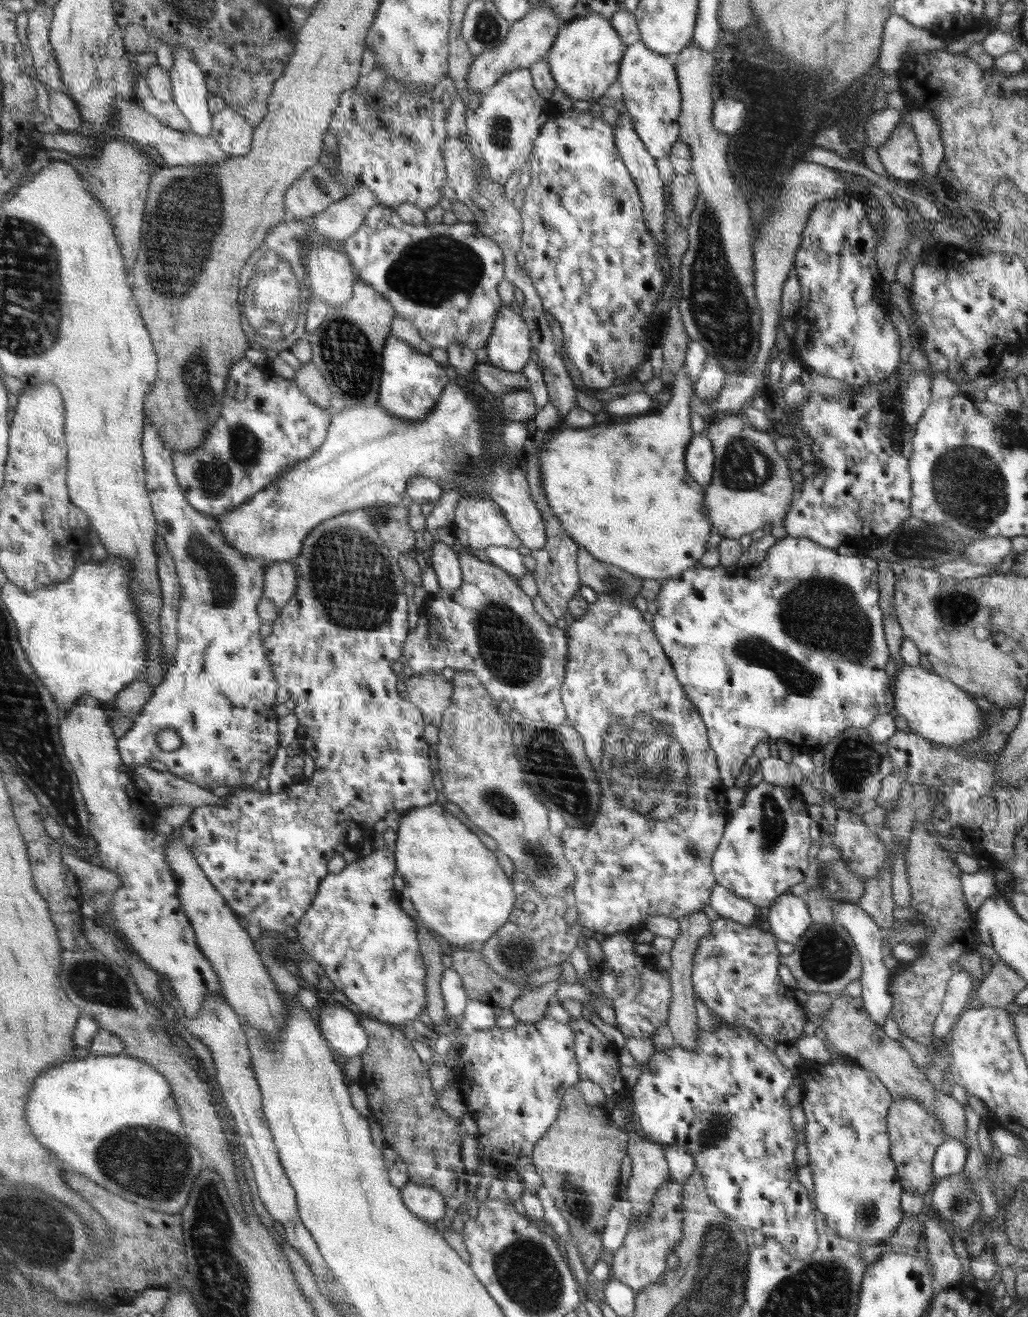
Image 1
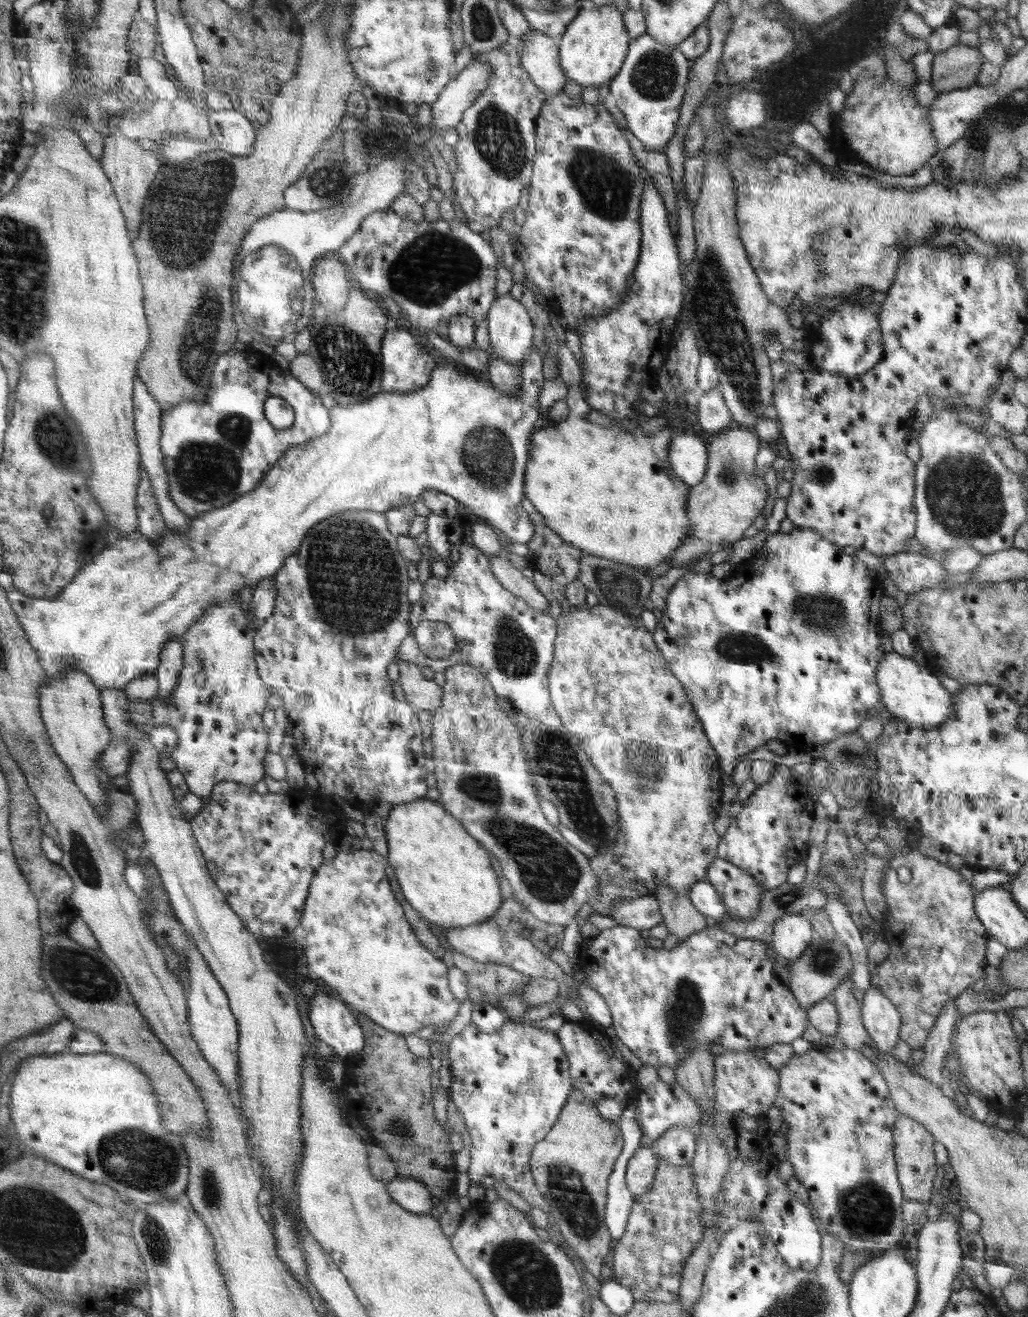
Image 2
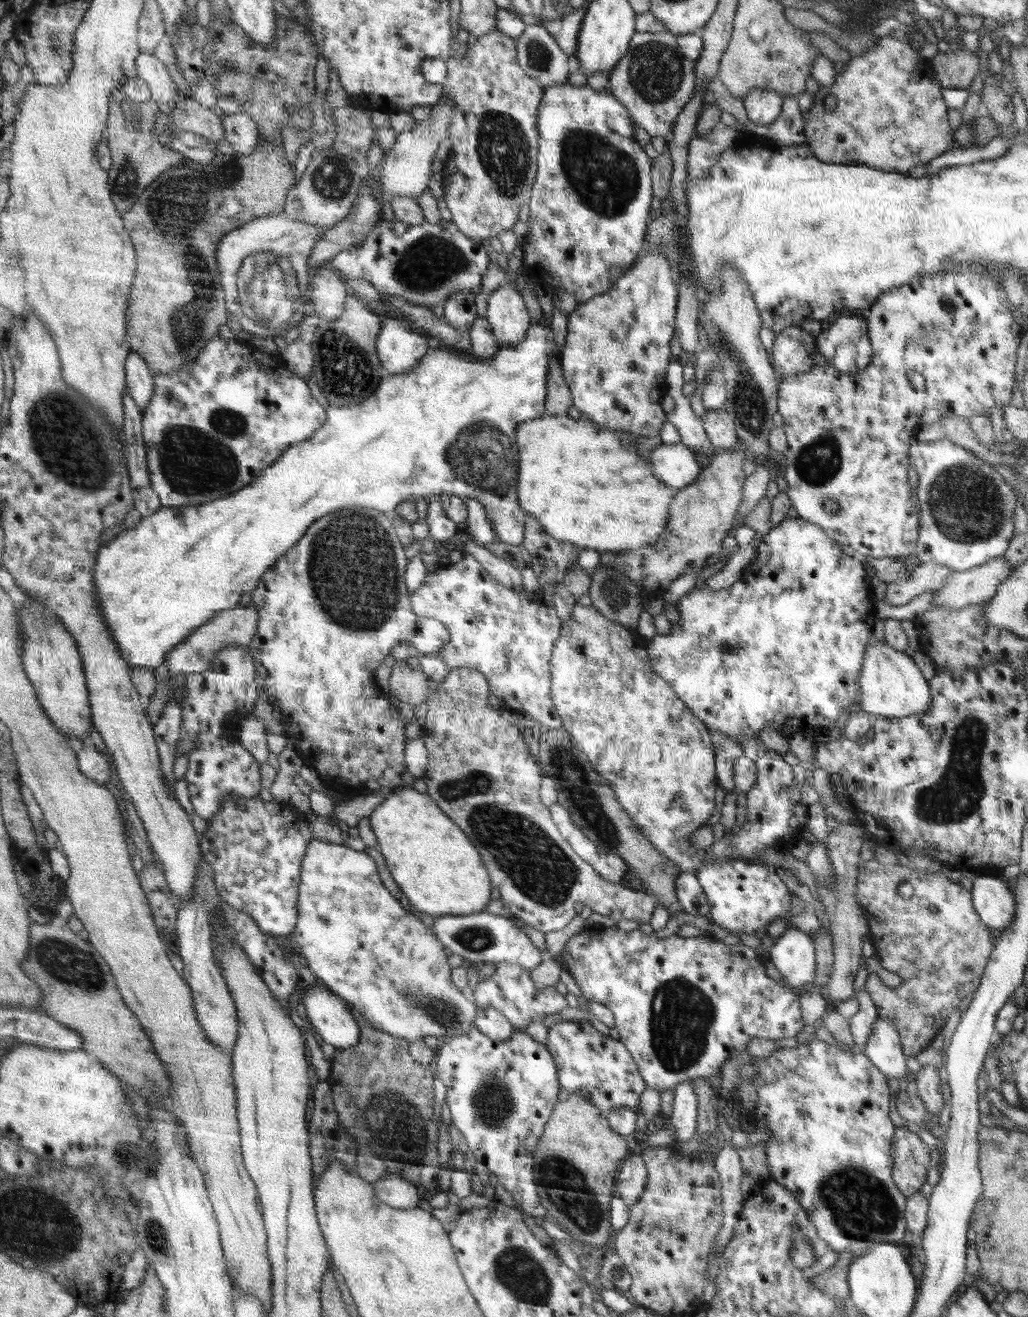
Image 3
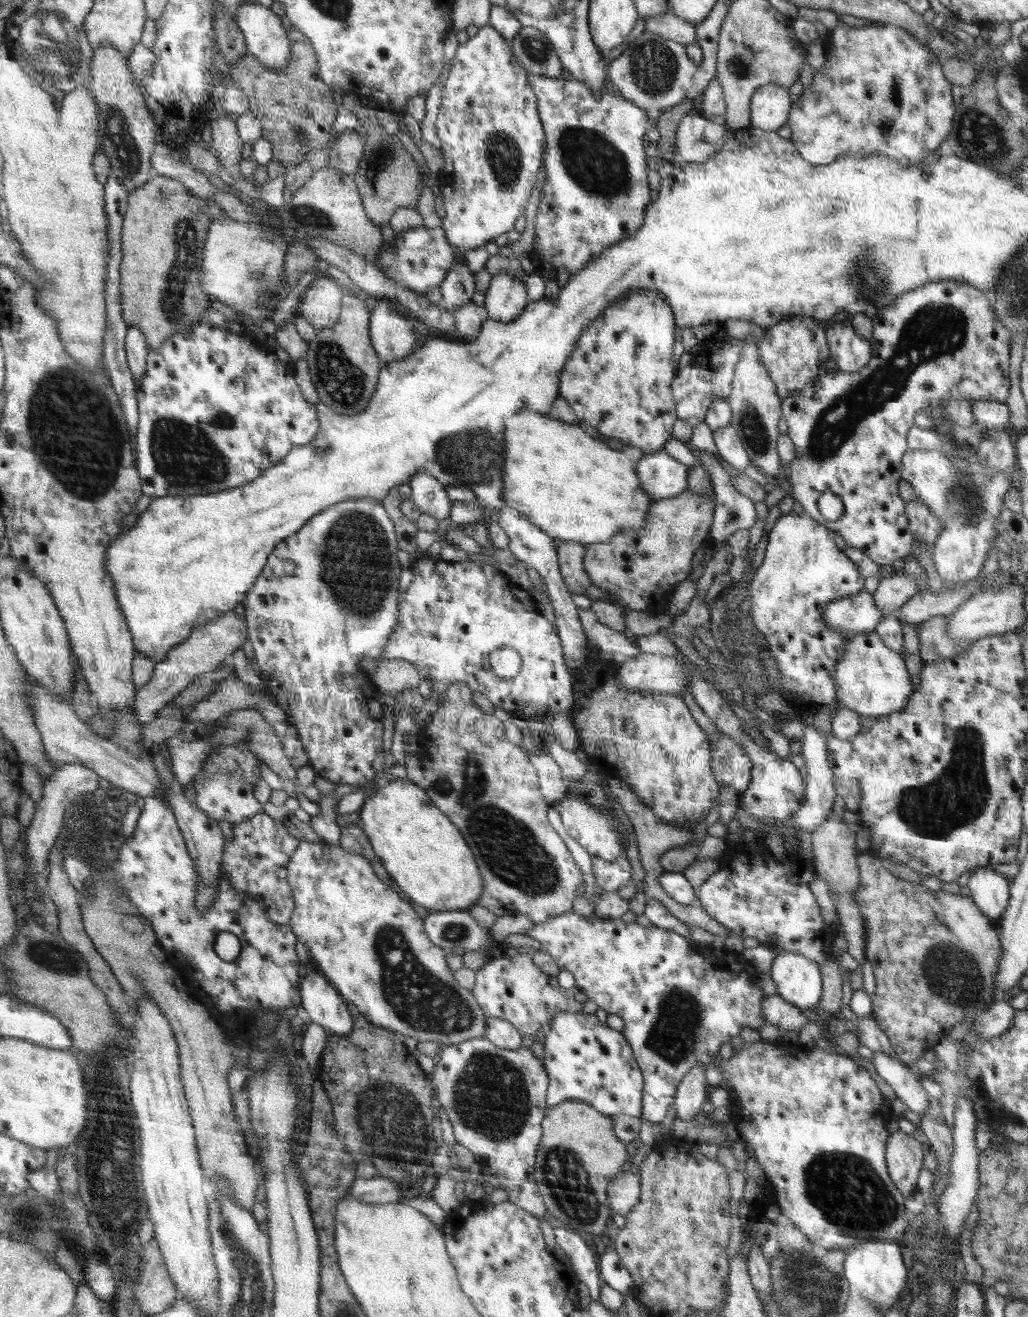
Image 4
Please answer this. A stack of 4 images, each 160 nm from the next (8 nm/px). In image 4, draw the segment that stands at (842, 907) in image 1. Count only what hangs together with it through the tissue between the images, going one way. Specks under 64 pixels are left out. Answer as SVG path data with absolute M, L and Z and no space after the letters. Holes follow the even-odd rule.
M874 1052L870 1062L880 1078L884 1079L896 1093L897 1099L906 1105L910 1116L921 1118L929 1107L929 1096L922 1088L919 1078L902 1060L890 1057L885 1052Z

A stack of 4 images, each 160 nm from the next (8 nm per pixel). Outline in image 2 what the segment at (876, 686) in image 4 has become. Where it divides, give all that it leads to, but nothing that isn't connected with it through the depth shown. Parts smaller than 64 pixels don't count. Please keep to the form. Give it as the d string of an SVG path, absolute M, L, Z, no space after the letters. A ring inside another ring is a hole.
M894 652L884 654L884 658L880 660L880 664L876 668L875 681L881 694L880 711L886 716L903 719L906 724L912 725L914 728L935 729L943 722L947 722L948 717L953 713L951 694L938 681L936 675L933 675L925 667L918 665L911 657L904 657Z

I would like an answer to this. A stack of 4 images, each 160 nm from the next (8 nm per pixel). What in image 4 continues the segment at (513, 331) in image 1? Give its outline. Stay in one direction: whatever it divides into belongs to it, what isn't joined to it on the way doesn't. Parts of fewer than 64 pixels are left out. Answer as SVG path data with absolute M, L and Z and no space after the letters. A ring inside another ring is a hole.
M506 273L493 275L485 292L484 304L490 320L510 324L523 313L526 302L526 286L522 280Z

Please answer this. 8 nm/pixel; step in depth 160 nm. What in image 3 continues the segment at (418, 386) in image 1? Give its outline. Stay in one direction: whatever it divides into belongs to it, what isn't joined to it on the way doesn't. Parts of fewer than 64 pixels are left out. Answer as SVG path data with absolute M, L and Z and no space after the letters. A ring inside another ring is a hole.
M386 319L379 330L376 348L380 350L385 375L395 375L414 369L427 353L428 344L420 334L406 330L395 319Z

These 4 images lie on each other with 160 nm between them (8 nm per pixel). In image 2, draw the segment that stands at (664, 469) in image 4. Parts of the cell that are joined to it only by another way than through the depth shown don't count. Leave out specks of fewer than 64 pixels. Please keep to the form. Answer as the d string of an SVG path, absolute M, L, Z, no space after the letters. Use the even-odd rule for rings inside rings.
M697 430L676 435L668 449L671 470L690 487L696 486L706 476L710 464L708 438Z

